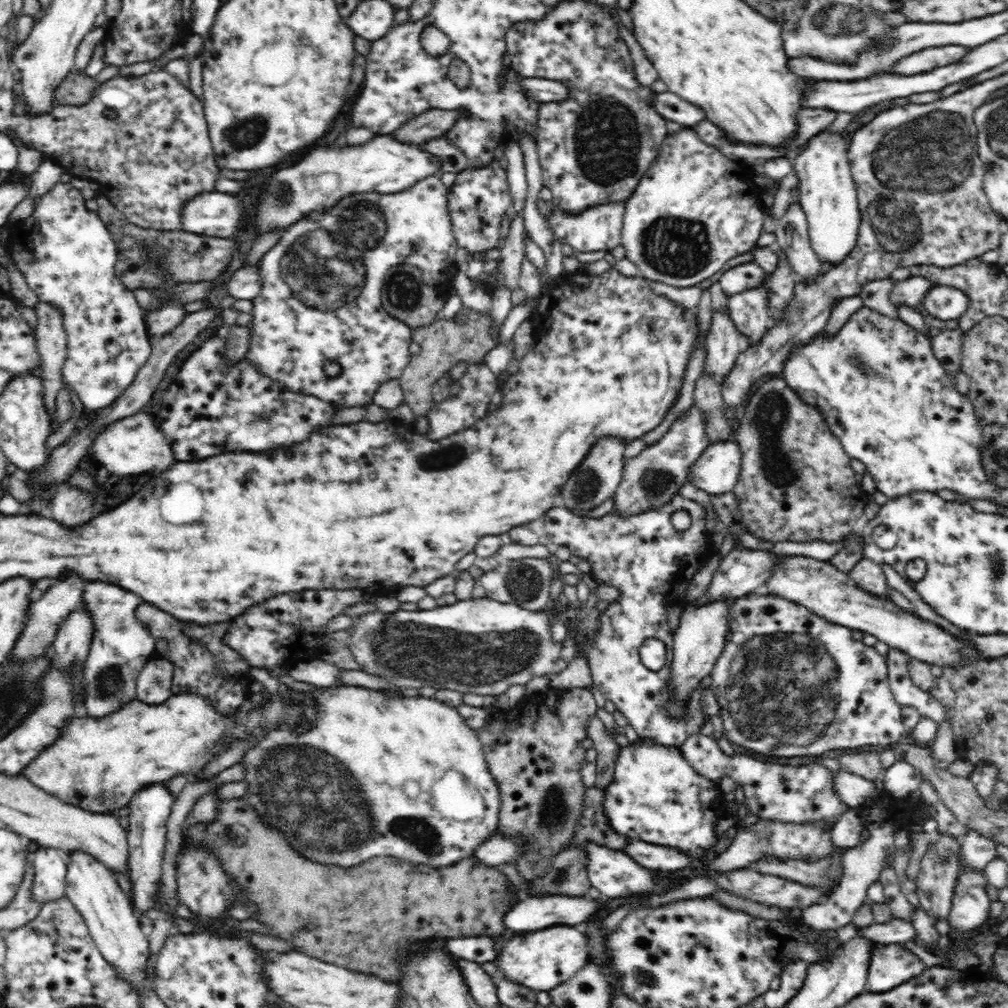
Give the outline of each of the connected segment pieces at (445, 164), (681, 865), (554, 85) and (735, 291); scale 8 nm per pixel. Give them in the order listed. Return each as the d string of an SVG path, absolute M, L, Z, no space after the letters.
M442 136L430 139L425 143L420 143L418 148L438 157L440 166L437 175L440 177L445 173L456 174L467 168L467 158L463 152L459 151L459 148L455 148L453 144L450 144L448 136Z
M634 839L626 844L624 853L650 870L684 870L692 866L693 859L686 851Z
M519 78L526 98L546 106L556 106L572 93L565 84L547 78Z
M753 260L748 264L738 265L736 268L728 270L720 276L719 282L724 295L730 298L757 288L764 282L766 276L764 270Z

